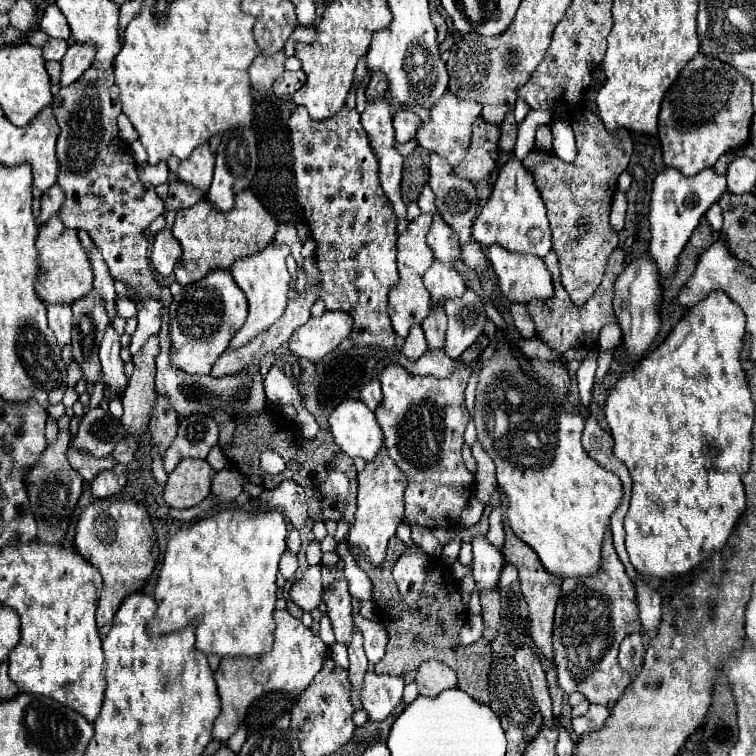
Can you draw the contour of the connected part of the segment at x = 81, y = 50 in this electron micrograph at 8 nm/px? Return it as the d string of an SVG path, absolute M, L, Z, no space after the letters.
M71 43L61 59L61 87L77 81L93 63L93 45Z

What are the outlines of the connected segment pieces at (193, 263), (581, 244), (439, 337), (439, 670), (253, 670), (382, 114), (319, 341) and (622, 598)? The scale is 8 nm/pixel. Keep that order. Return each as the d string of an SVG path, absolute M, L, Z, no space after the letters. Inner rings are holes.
M245 189L235 197L235 205L229 213L221 213L207 199L201 199L197 205L181 209L177 213L173 237L179 241L183 257L175 267L175 277L181 285L189 285L203 279L215 269L229 271L233 267L233 261L265 249L273 241L275 233L277 221L265 211L265 207L251 193L251 189Z
M591 111L575 117L573 131L577 137L577 159L573 163L563 163L553 153L533 149L523 161L523 167L533 175L537 191L545 201L553 251L561 263L563 287L573 303L583 305L599 287L607 259L619 245L619 235L609 225L609 209L617 191L617 177L629 165L633 141L627 129L609 133L603 121Z
M431 307L431 315L425 317L425 321L421 323L423 331L425 331L425 339L427 339L427 349L429 351L437 351L443 349L443 339L445 339L445 329L447 329L447 317L445 311L441 307Z
M425 661L415 677L419 685L419 695L437 697L443 689L457 685L457 675L445 663L439 661Z
M287 609L275 611L275 623L275 645L269 653L259 657L221 659L221 665L215 671L215 681L221 697L221 713L213 725L213 739L227 741L243 725L245 713L263 693L285 691L293 697L299 697L299 693L309 687L313 677L323 667L323 661L327 657L327 645L321 641L319 635L307 629L301 619L291 617Z
M377 97L377 99L371 99L371 103L367 103L367 109L365 113L361 115L361 123L363 123L363 129L369 137L369 143L375 151L375 157L379 161L379 181L381 181L381 187L385 191L385 195L389 197L391 205L393 205L393 213L397 219L405 219L407 215L407 207L405 203L401 201L401 171L403 171L403 157L399 155L397 147L395 147L395 131L393 131L393 115L391 115L391 107L389 103L383 99L383 97Z
M325 311L321 317L311 317L305 325L301 325L293 333L289 349L299 359L319 363L343 339L349 337L351 329L353 329L353 317L349 313Z
M611 533L605 535L603 543L603 567L599 569L597 577L579 577L579 579L563 579L561 597L555 611L555 633L553 633L553 649L555 649L555 665L559 671L559 687L571 695L575 691L583 693L591 703L609 705L615 703L625 687L631 683L631 673L623 671L617 661L617 651L625 635L641 631L639 625L639 609L635 599L635 585L631 583L629 575L621 559L617 557L611 541Z

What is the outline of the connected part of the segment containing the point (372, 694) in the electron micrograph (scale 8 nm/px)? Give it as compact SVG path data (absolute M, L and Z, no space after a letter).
M367 673L361 691L361 701L369 719L373 721L387 719L393 713L393 709L401 703L403 687L405 687L403 675Z

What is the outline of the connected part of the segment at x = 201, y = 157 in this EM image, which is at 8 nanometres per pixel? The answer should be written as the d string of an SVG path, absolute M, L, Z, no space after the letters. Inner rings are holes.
M201 145L193 151L193 155L185 161L177 161L177 157L169 157L167 161L169 171L183 183L193 185L201 193L209 191L215 167L215 155L211 153L209 145Z

